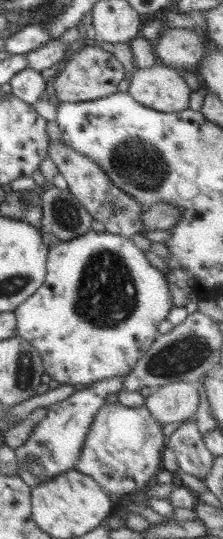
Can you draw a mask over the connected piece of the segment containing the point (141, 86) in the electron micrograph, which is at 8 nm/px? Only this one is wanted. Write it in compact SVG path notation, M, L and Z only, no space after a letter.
M157 63L147 69L135 69L131 73L127 93L141 105L153 108L155 111L176 112L189 108L191 90L181 74L178 73L178 69Z

